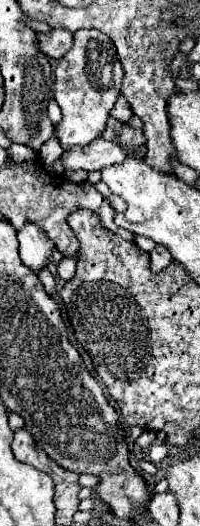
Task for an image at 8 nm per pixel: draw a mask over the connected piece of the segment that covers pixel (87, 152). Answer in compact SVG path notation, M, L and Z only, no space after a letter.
M96 139L84 149L72 149L60 157L66 169L86 169L86 171L100 171L110 165L118 165L126 159L126 151L116 141Z

